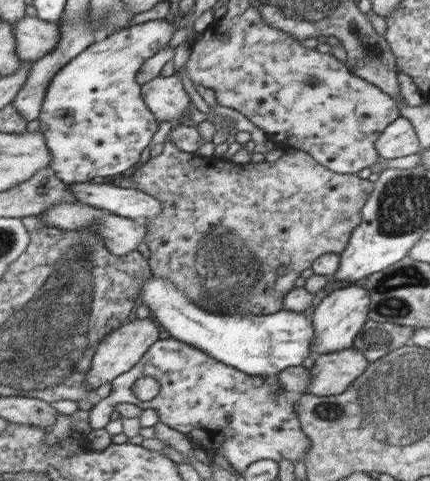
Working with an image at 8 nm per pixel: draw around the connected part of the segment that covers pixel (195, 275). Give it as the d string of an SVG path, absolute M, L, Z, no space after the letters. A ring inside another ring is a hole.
M168 140L164 143L162 154L146 160L144 164L130 178L143 192L155 197L162 206L162 211L151 218L151 221L142 221L147 231L146 244L150 256L148 258L152 275L159 278L169 278L175 282L179 291L183 290L187 296L193 298L195 304L203 309L209 309L215 313L235 314L272 314L283 309L283 298L287 292L295 288L295 280L301 276L302 271L309 269L311 264L325 253L340 254L347 246L353 229L363 221L362 210L373 193L374 183L368 179L362 179L357 174L342 174L327 169L309 153L298 151L293 155L283 154L277 161L262 161L258 163L247 162L238 164L233 161L215 156L199 156L195 153L187 154L179 150ZM283 265L287 268L284 275L277 274L277 267Z

